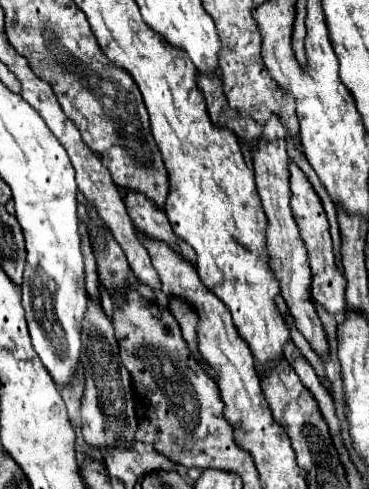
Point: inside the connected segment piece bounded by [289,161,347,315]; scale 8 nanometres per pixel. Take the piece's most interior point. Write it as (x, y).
(327, 285)

